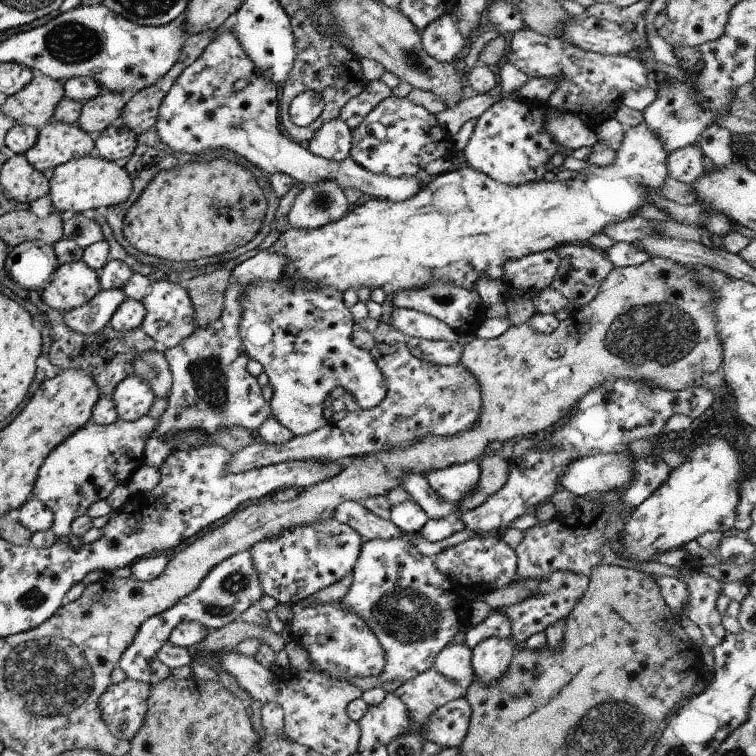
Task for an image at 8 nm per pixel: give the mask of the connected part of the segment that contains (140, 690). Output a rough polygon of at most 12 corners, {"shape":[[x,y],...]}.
{"shape":[[125,678],[98,698],[111,736],[131,740],[147,716],[149,684]]}

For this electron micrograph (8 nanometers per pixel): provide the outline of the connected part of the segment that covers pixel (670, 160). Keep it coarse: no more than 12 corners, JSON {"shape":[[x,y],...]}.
{"shape":[[696,144],[668,153],[668,176],[683,184],[704,172]]}

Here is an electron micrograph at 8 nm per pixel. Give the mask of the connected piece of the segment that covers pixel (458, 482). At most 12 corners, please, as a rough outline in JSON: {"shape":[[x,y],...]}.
{"shape":[[478,463],[425,472],[435,495],[458,503],[476,487]]}

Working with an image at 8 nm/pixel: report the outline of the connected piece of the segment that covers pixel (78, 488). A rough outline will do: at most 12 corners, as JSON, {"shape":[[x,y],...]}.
{"shape":[[158,419],[87,422],[49,452],[30,498],[50,531],[144,464]]}

